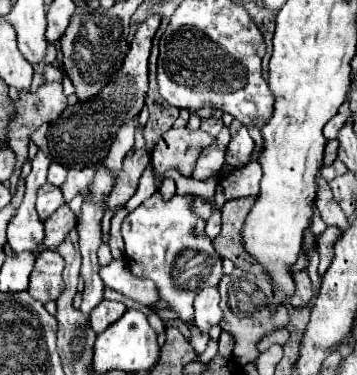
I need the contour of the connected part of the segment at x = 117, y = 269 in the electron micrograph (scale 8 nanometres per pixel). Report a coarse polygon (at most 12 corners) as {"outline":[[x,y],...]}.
{"outline":[[124,259],[100,269],[106,287],[154,305],[158,289],[128,271]]}

